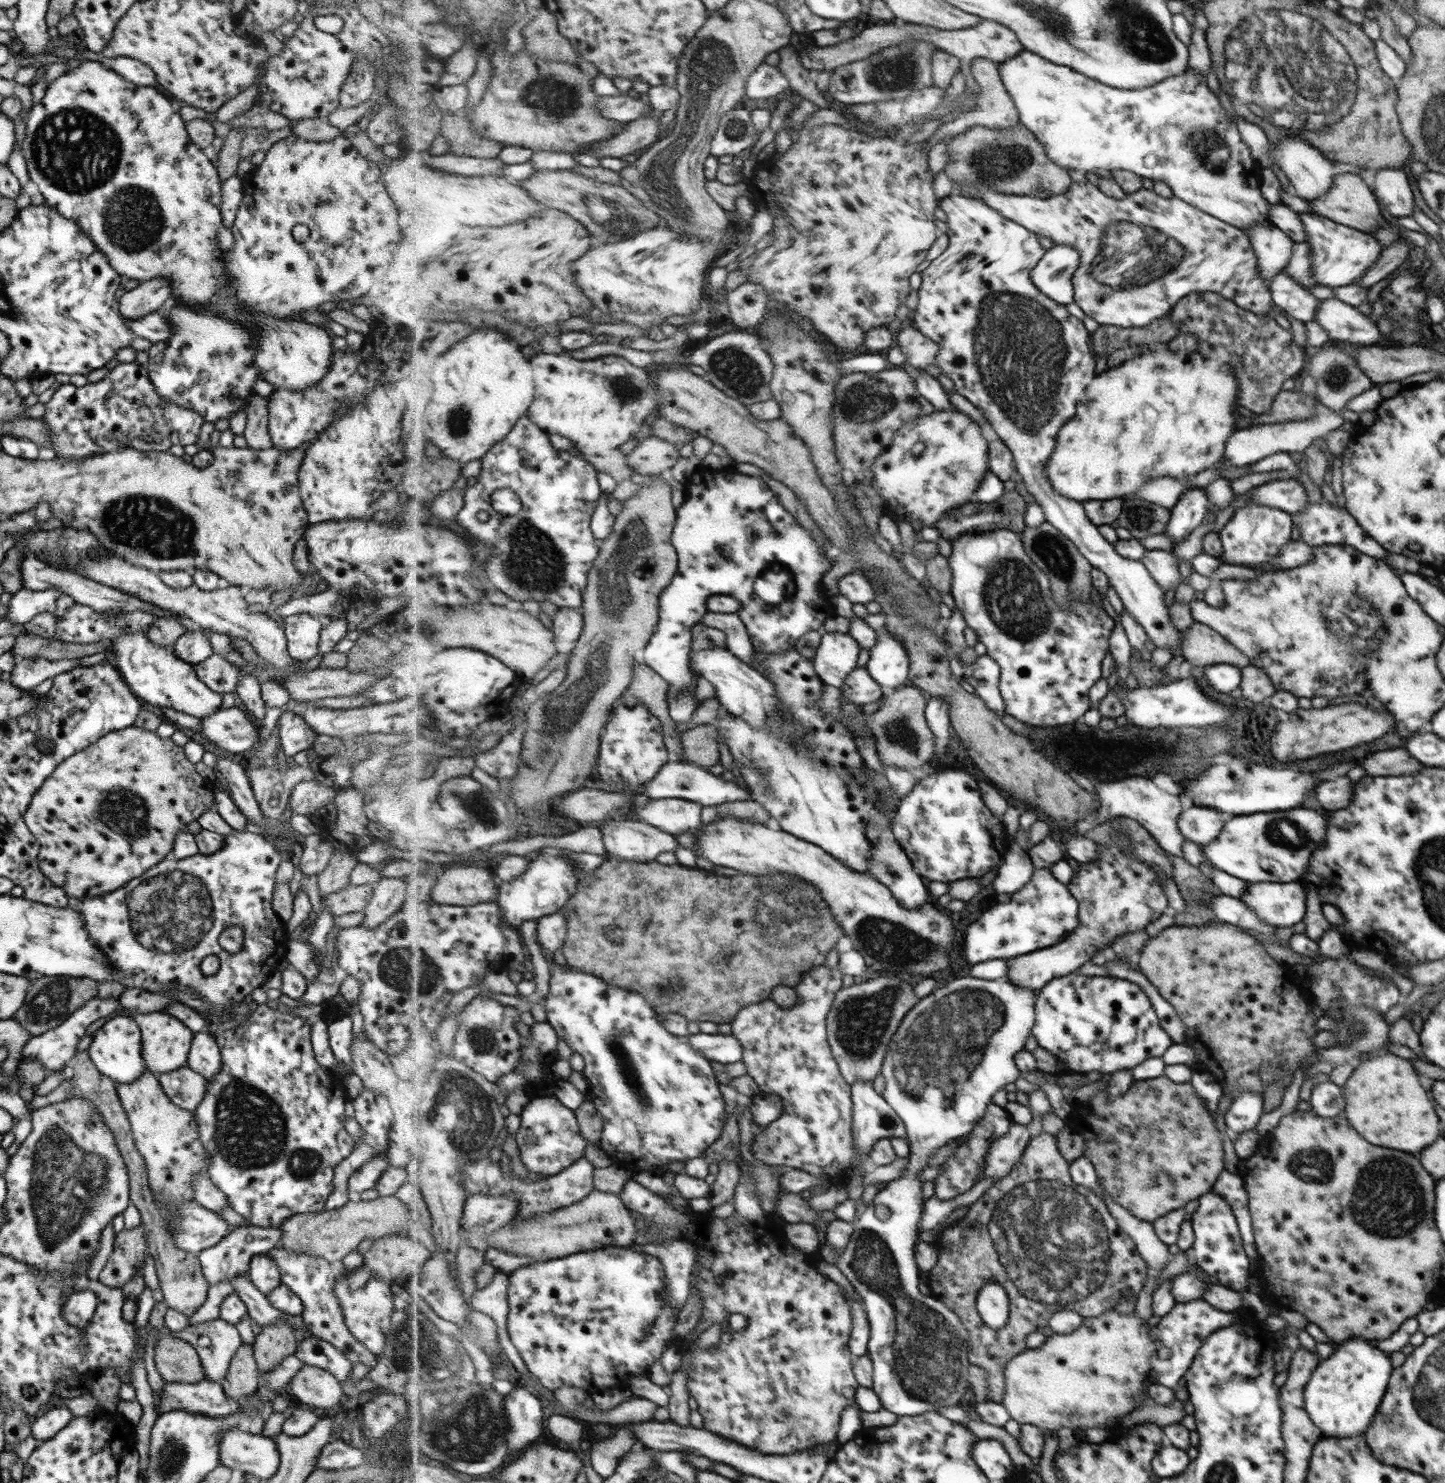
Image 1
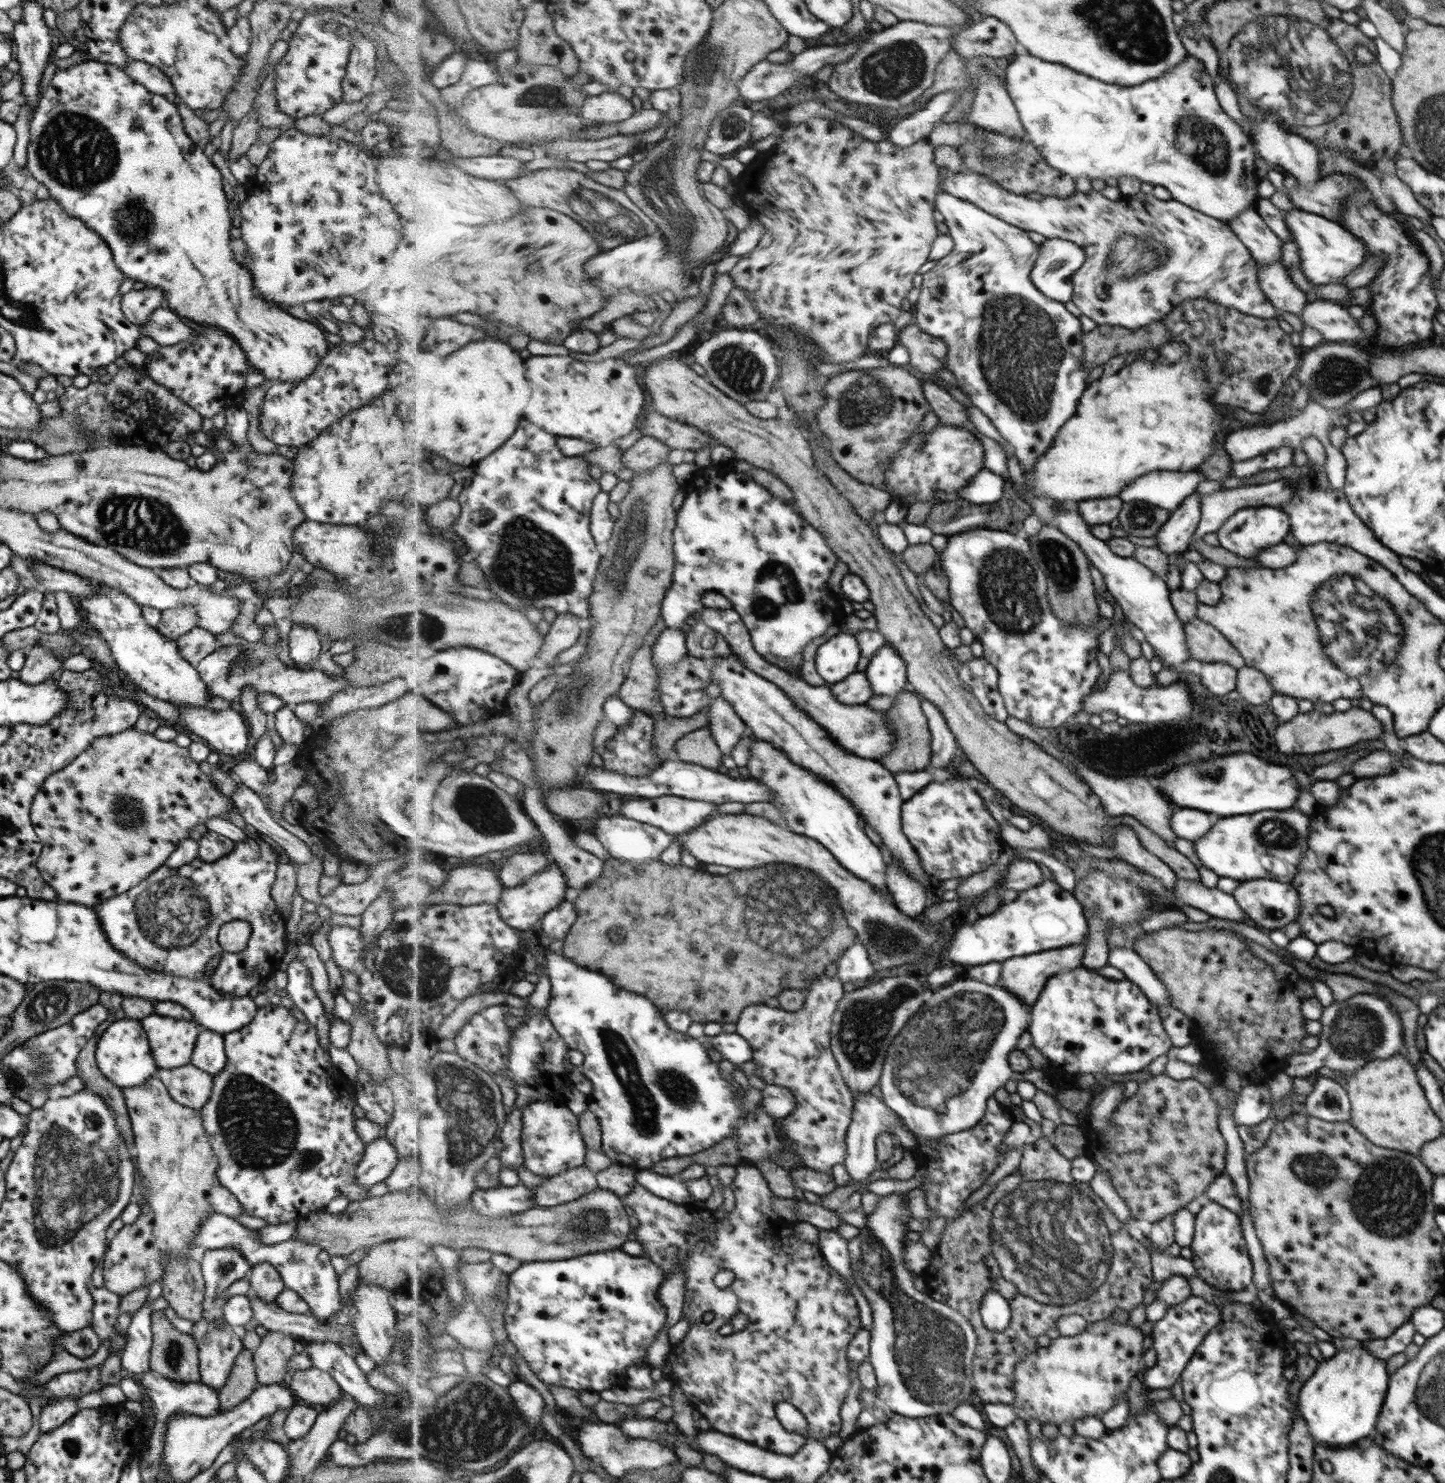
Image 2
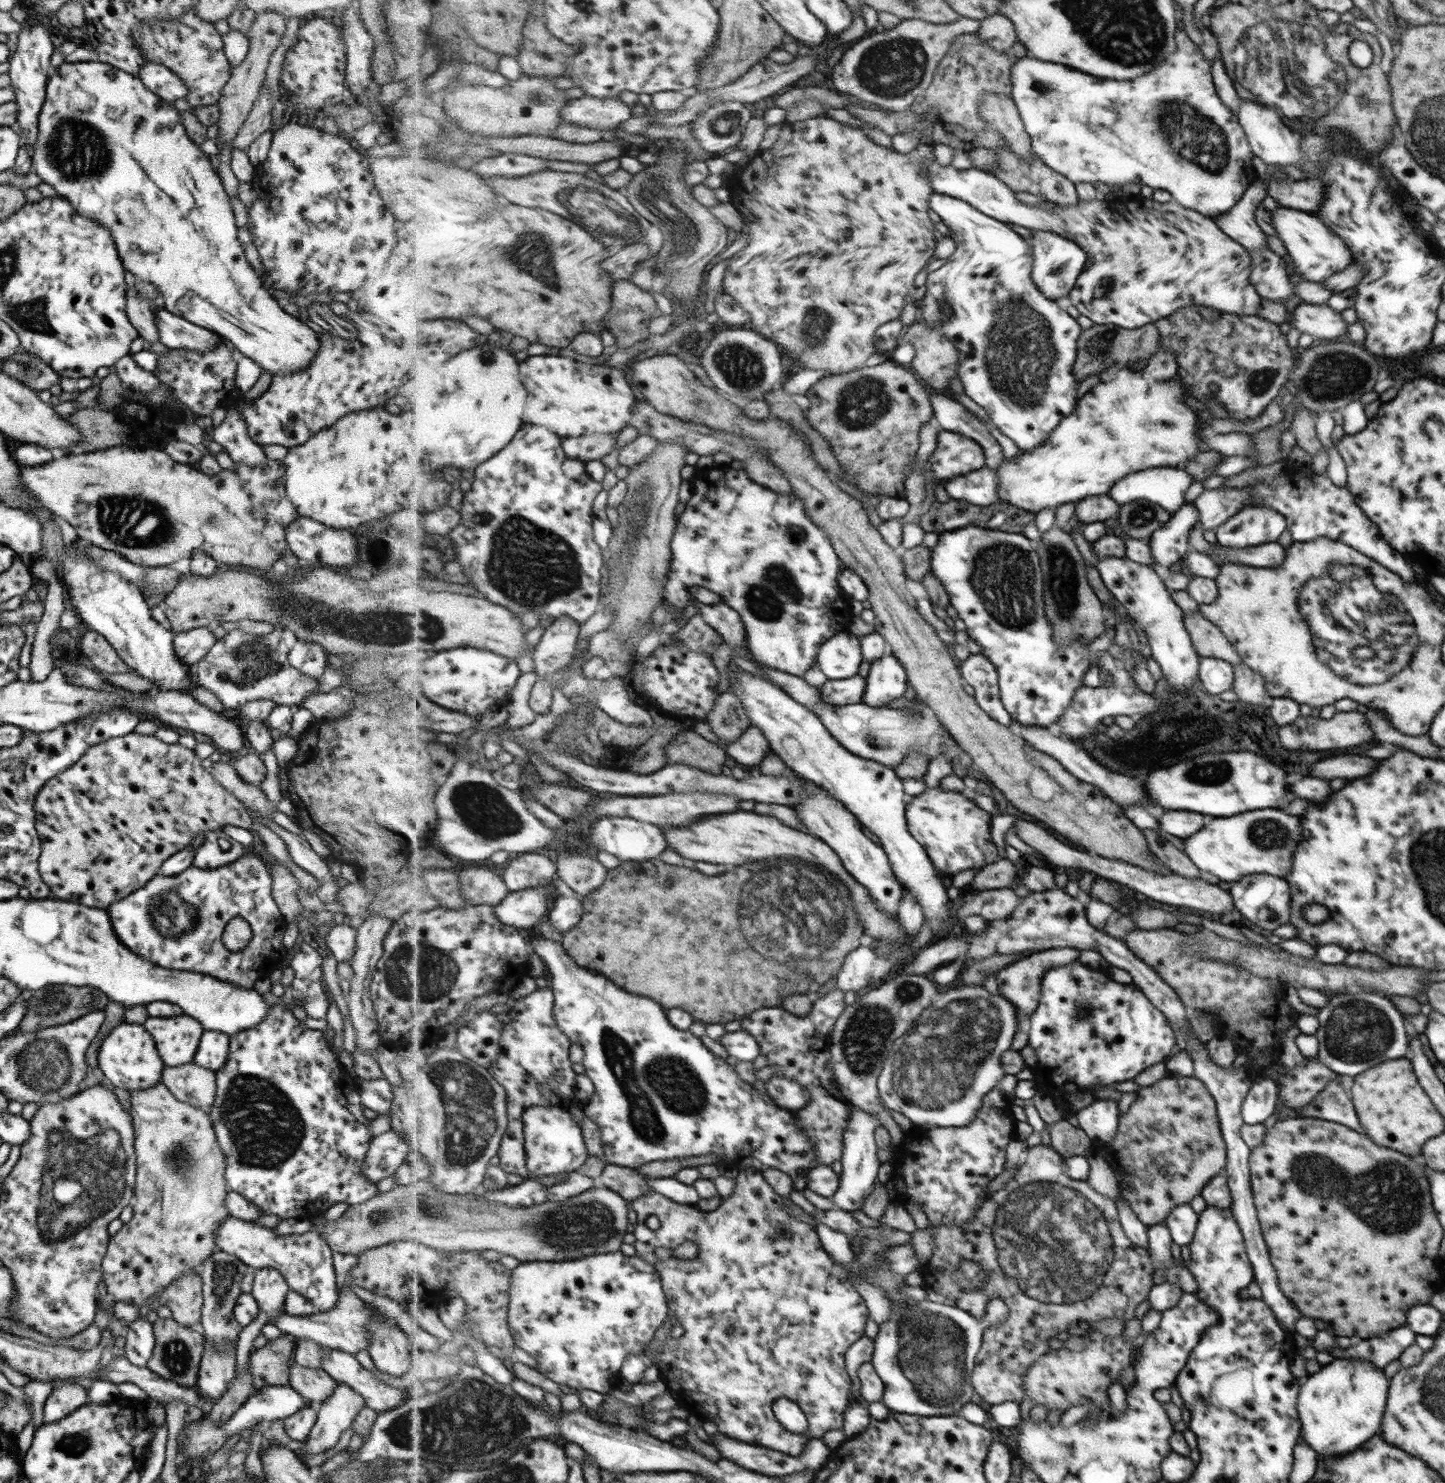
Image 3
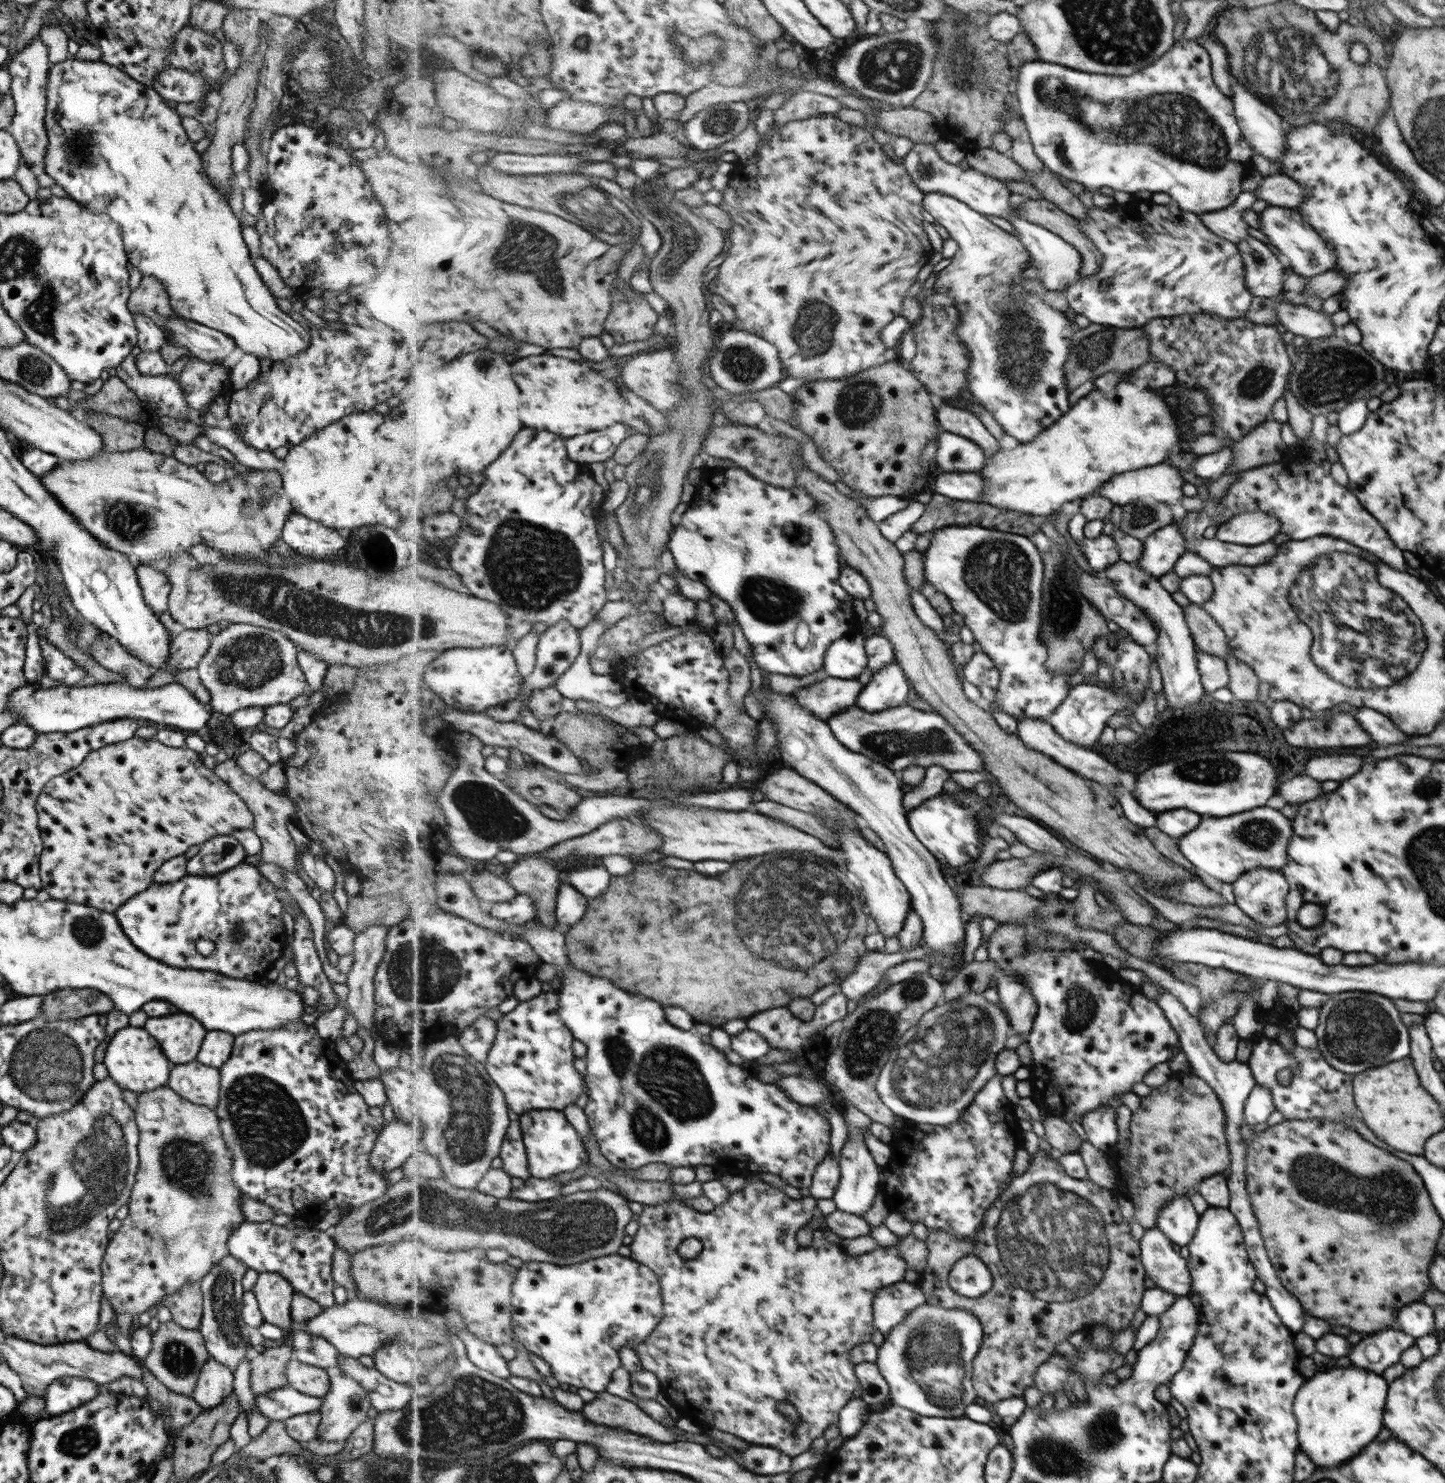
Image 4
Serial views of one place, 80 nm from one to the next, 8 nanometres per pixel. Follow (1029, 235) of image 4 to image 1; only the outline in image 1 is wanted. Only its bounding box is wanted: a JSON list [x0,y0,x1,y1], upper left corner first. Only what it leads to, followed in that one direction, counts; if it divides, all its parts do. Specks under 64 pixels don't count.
[1033,243,1080,304]

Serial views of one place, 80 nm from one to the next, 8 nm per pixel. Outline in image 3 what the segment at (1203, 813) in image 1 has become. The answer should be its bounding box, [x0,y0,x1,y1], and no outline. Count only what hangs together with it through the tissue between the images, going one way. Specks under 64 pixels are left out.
[1157,810,1207,840]

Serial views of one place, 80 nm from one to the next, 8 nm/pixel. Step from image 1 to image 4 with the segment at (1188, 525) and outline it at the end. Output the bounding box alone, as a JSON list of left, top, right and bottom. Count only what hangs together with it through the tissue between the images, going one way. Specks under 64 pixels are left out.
[1135,522,1186,578]

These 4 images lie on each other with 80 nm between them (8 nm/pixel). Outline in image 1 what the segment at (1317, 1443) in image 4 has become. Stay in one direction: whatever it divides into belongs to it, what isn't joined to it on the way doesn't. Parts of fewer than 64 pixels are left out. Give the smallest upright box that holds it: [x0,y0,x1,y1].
[1307,1337,1392,1438]

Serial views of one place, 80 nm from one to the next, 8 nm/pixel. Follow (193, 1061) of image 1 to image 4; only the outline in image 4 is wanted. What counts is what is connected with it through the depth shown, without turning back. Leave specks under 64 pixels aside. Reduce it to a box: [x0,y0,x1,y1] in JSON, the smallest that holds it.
[195,1031,233,1069]

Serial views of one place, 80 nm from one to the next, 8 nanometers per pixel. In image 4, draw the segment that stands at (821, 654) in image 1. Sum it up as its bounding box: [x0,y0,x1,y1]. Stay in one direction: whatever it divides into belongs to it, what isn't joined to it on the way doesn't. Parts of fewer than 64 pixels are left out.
[824,632,869,680]

